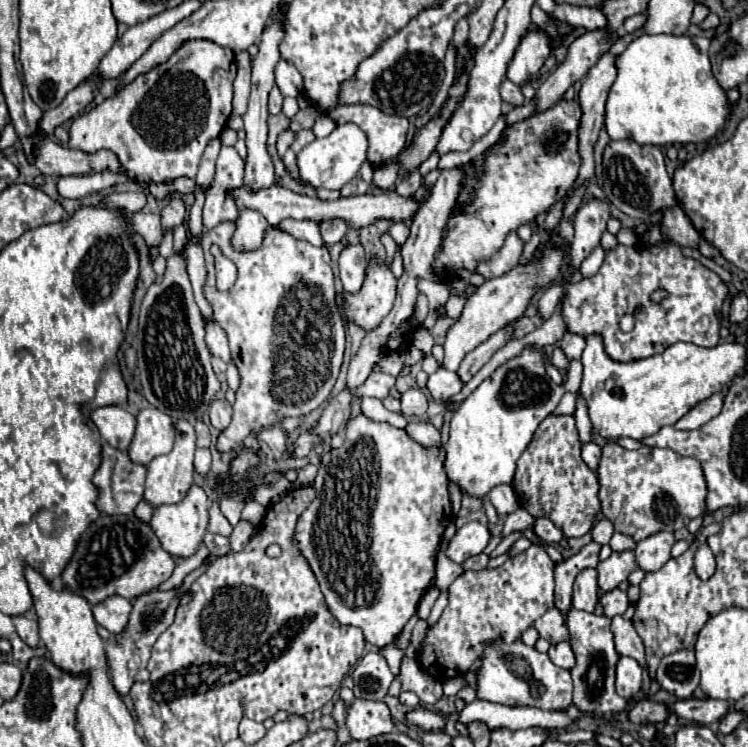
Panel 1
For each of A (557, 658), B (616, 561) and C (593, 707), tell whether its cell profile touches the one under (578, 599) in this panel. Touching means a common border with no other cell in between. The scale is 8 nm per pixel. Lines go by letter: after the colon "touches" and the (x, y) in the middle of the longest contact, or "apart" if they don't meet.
A: apart
B: touches (597, 579)
C: touches (582, 610)

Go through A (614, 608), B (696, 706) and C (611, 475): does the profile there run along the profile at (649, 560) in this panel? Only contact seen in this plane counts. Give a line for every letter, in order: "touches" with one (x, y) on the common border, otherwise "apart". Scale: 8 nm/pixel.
A: apart
B: apart
C: touches (657, 532)

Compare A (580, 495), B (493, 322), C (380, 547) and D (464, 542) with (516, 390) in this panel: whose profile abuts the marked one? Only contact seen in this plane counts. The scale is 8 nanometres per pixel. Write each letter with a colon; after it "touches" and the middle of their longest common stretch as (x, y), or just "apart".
A: touches (527, 445)
B: apart
C: touches (445, 472)
D: apart

